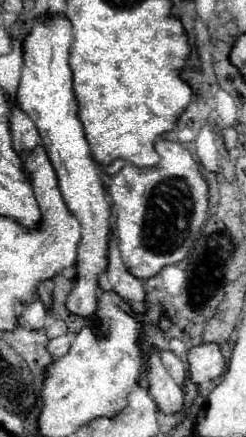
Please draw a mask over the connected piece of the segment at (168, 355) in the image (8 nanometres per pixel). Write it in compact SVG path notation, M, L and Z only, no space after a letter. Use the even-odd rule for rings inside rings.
M161 350L161 362L167 368L167 372L171 374L171 378L181 384L185 378L185 364L171 352L171 350Z

